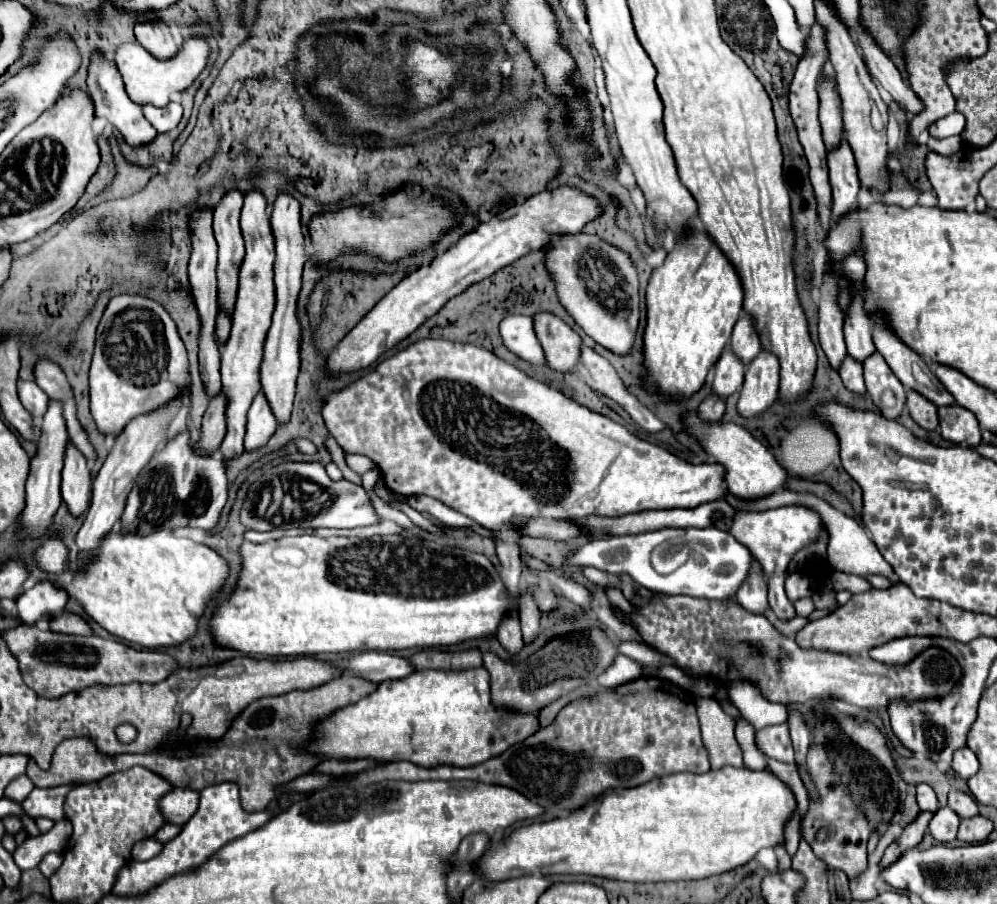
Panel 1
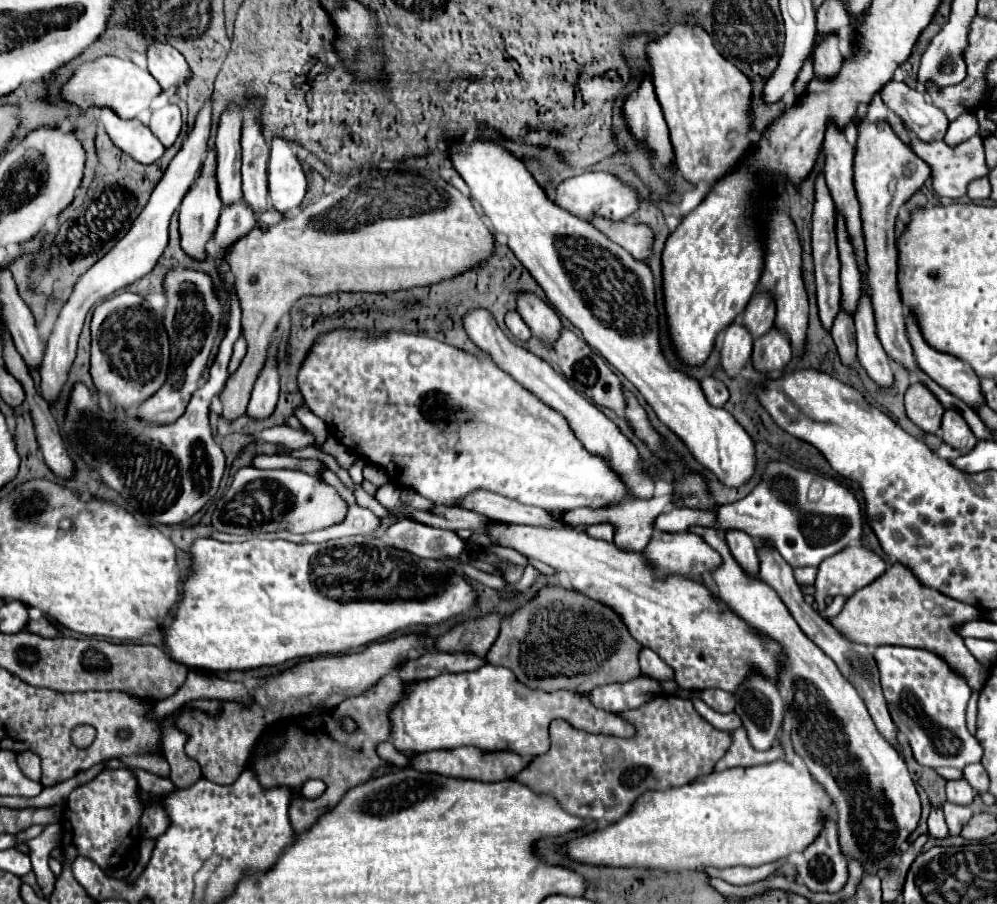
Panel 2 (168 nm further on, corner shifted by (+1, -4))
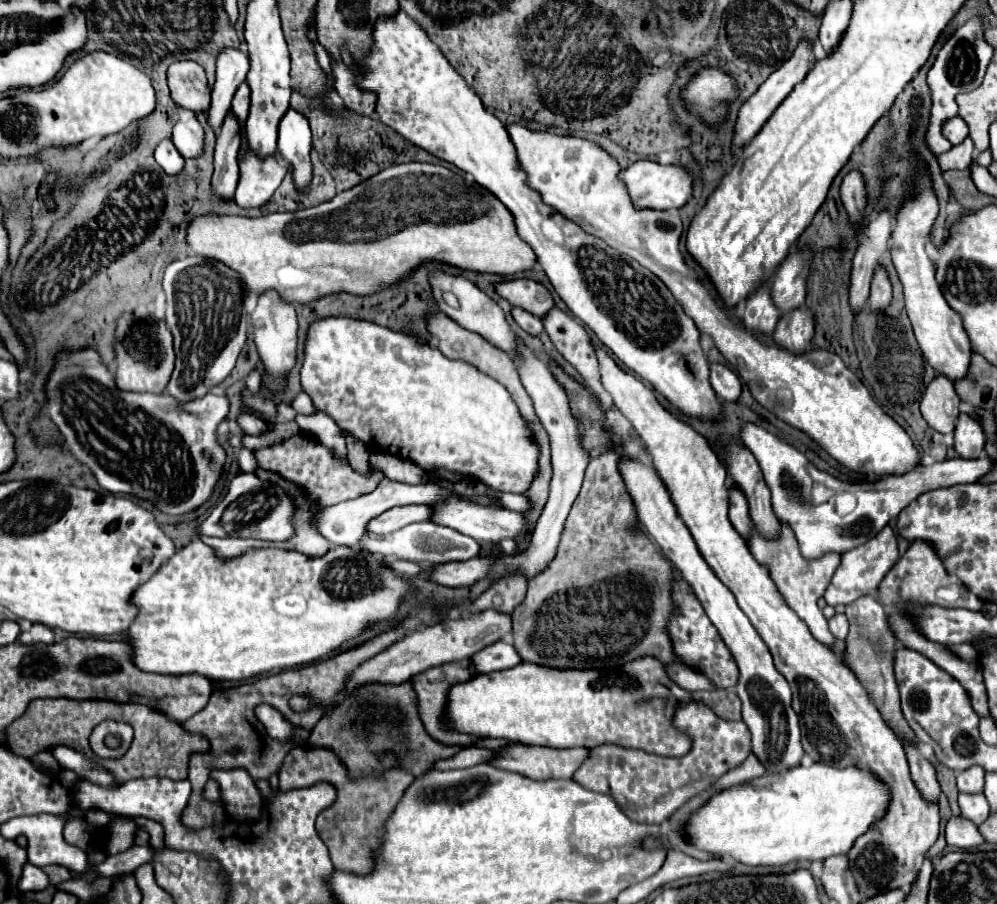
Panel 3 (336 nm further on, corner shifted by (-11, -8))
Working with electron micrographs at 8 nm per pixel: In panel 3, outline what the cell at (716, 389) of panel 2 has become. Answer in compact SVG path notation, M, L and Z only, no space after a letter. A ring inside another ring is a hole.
M710 363L710 385L724 401L736 401L740 395L738 375L722 363Z

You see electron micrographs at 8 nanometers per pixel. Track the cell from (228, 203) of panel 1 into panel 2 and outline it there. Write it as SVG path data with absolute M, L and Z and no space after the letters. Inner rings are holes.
M230 107L220 117L216 135L216 181L222 205L242 201L242 181L240 181L240 131L242 115L236 107Z

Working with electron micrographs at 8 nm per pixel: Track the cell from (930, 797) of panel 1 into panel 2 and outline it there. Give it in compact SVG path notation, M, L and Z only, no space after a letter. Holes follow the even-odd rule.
M932 807L928 815L928 831L932 837L948 837L948 827L944 823L944 815L940 807Z

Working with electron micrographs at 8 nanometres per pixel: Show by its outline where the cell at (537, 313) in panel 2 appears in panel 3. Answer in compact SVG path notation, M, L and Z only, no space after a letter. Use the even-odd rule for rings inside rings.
M506 279L496 283L494 289L510 305L532 311L538 317L544 317L544 313L554 307L550 291L542 283L536 283L534 279Z

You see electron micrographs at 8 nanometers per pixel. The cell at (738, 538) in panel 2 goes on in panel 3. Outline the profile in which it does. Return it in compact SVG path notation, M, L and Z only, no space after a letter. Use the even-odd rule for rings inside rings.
M734 485L730 487L730 507L728 507L728 517L734 525L734 529L742 535L748 537L752 531L752 521L750 521L750 513L748 513L748 501L744 497L744 493Z

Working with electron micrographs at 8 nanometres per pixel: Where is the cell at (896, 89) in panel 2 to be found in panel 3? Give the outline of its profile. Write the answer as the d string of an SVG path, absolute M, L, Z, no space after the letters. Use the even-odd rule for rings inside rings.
M952 117L946 125L944 125L944 137L952 143L958 145L968 137L968 125L964 123L962 117Z

